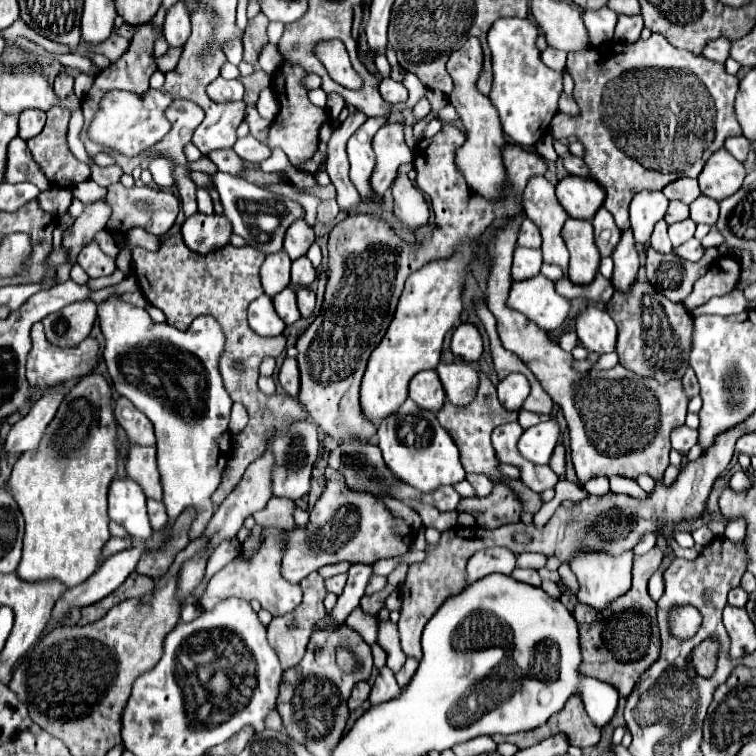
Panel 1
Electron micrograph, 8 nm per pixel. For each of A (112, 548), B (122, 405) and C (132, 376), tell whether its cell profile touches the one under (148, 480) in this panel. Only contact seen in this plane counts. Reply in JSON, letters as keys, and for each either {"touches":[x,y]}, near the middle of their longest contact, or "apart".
{"A":"apart","B":{"touches":[143,446]},"C":{"touches":[159,472]}}

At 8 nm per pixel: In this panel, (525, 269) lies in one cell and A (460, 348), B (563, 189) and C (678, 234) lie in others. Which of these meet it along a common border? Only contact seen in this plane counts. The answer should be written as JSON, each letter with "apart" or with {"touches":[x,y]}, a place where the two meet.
{"A":"apart","B":"apart","C":"apart"}

